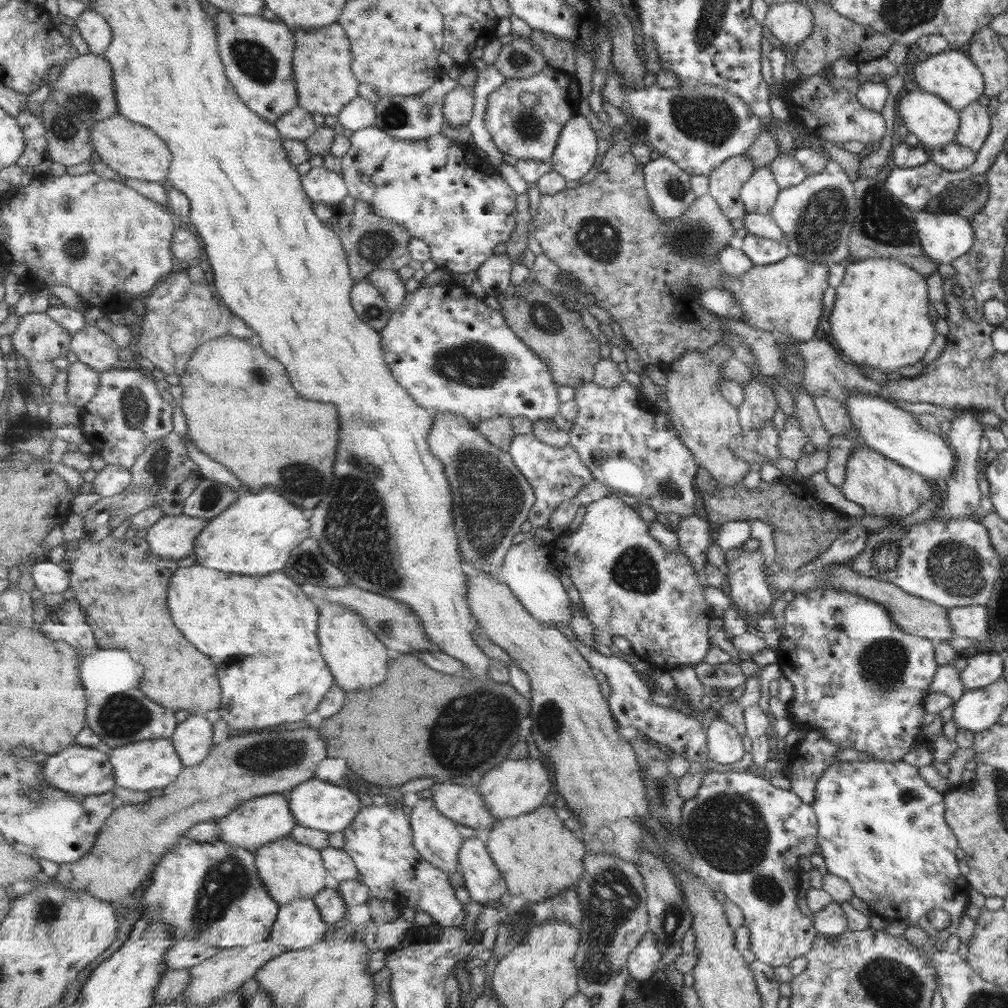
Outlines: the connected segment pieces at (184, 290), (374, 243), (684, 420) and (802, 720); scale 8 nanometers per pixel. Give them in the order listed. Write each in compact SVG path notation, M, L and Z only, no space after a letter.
M181 271L167 276L146 294L146 313L140 324L141 335L137 342L141 356L165 374L182 376L196 348L211 339L233 335L247 338L251 344L259 346L261 336L213 294L213 287L214 284L204 277L200 283L193 283L186 271Z
M350 194L342 203L333 207L334 216L328 221L328 224L341 238L345 254L348 254L352 279L355 282L367 280L370 272L378 268L399 270L403 266L415 263L413 255L409 251L409 242L415 237L402 224L397 225L390 217L378 215L370 207L370 204L364 200L353 198Z
M728 344L712 345L705 352L685 350L676 362L665 368L668 382L665 386L667 411L676 433L684 441L699 462L700 468L708 471L709 476L719 484L738 484L747 474L747 464L743 459L731 454L727 442L739 432L737 413L733 405L724 399L719 385L724 378L719 373L719 366L732 356L733 349Z
M822 571L818 572L817 585L813 589L809 589L806 595L797 593L793 596L793 600L785 606L783 618L783 636L778 642L779 646L777 646L775 651L779 656L776 664L779 665L782 676L790 683L790 687L794 692L792 699L787 702L786 712L788 712L790 722L795 723L797 727L801 727L803 730L811 729L823 733L829 743L838 744L841 749L852 748L857 752L870 754L875 761L901 761L903 756L906 756L907 752L909 752L915 738L915 733L917 733L917 727L921 725L925 711L923 702L926 695L926 688L929 686L938 666L934 660L931 642L921 637L899 631L881 605L857 595L845 593L843 590L837 591L831 583L825 583Z

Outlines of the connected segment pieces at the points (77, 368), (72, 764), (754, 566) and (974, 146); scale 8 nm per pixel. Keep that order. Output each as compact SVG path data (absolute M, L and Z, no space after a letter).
M81 361L71 363L67 371L70 403L84 408L99 391L101 372Z
M73 744L56 755L50 755L43 763L42 770L44 771L42 774L48 783L53 788L71 794L100 795L111 792L117 786L114 766L111 764L110 756L105 751L105 747L89 748Z
M731 548L724 551L725 564L727 565L727 576L725 576L725 588L730 599L731 606L721 616L723 620L723 631L727 637L741 637L748 630L745 628L745 618L755 618L770 611L773 603L774 593L765 583L763 557L759 550L742 550L742 548Z
M973 102L957 111L957 115L959 115L959 126L953 142L976 154L989 133L988 108Z

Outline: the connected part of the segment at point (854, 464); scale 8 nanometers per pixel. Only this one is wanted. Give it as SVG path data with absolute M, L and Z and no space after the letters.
M860 440L855 446L846 460L841 494L864 508L865 514L884 518L892 514L900 518L915 512L920 505L935 497L932 484L920 474L881 456Z

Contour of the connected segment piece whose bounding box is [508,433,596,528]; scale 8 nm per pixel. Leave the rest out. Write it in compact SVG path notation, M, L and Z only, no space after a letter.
M516 433L508 451L511 453L514 463L533 485L536 493L536 503L528 518L534 528L540 526L547 528L551 515L557 510L557 507L565 500L577 496L586 484L596 479L592 470L582 460L580 452L577 452L577 449L571 444L565 448L557 448L545 444L545 441L534 433Z

